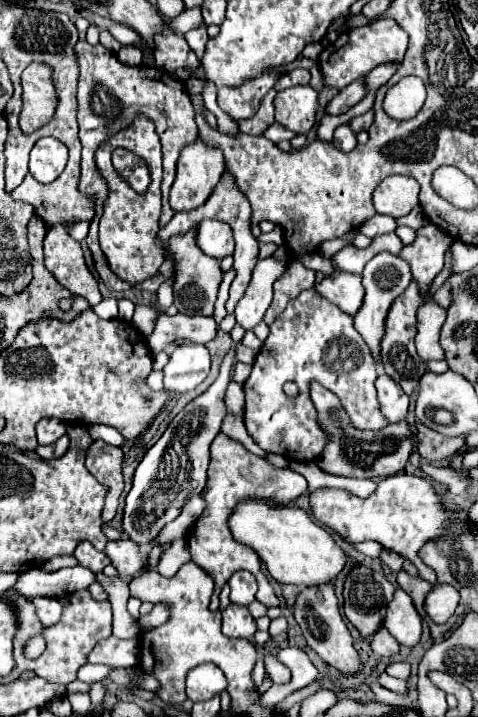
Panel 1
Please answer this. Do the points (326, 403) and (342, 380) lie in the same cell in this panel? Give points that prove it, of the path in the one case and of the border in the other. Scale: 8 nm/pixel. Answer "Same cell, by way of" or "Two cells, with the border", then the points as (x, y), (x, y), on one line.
Two cells, with the border (316, 384), (322, 385), (325, 389), (331, 391), (331, 393), (334, 393), (336, 395), (336, 398), (339, 398), (341, 407), (345, 411)

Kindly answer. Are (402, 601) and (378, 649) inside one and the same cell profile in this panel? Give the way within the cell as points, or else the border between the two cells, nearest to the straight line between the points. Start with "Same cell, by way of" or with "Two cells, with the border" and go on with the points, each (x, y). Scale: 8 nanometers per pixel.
Two cells, with the border (383, 624), (388, 629), (388, 632), (391, 633), (391, 635), (395, 637), (395, 639), (400, 643), (400, 645)

